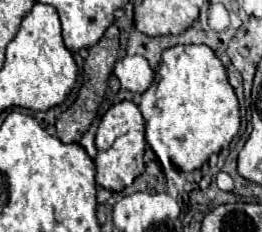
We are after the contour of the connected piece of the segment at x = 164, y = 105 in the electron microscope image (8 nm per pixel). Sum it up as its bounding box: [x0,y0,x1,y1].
[139,46,241,172]

